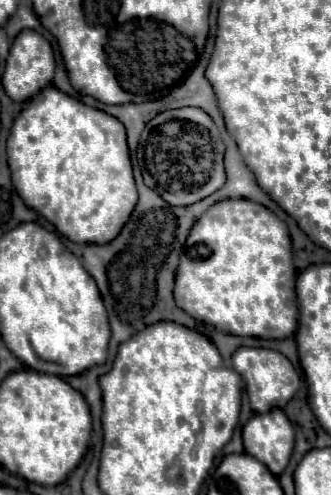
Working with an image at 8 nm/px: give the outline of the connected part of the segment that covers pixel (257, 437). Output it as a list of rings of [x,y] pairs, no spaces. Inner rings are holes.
[[[281,409],[253,415],[243,427],[245,453],[261,461],[273,475],[283,473],[293,451],[293,427]]]

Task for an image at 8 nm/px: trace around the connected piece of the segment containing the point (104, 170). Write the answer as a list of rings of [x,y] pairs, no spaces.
[[[45,87],[39,91],[17,115],[7,139],[7,161],[13,187],[25,205],[39,211],[69,241],[107,243],[109,239],[115,239],[137,205],[137,189],[123,123],[105,111],[75,101],[57,87]]]

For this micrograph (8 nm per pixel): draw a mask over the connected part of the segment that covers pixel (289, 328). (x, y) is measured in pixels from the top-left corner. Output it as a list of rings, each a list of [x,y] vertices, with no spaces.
[[[223,199],[191,227],[175,273],[175,301],[191,317],[239,337],[285,339],[297,327],[295,267],[287,225],[249,199]]]

